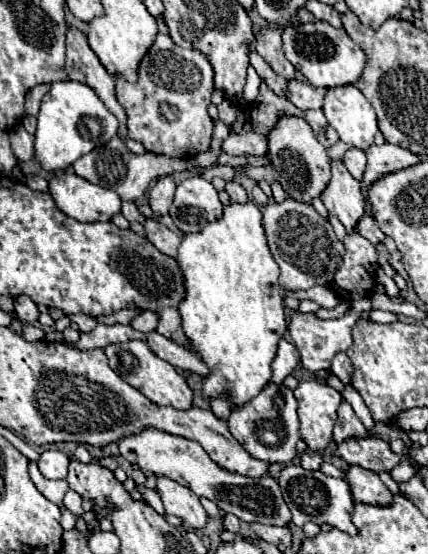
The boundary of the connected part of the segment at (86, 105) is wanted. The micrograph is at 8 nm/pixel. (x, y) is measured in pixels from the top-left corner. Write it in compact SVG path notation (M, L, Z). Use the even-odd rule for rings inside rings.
M59 80L51 84L51 90L41 100L35 132L35 156L47 172L63 170L77 158L89 154L95 146L107 144L119 132L119 120L103 106L101 98L85 82Z

